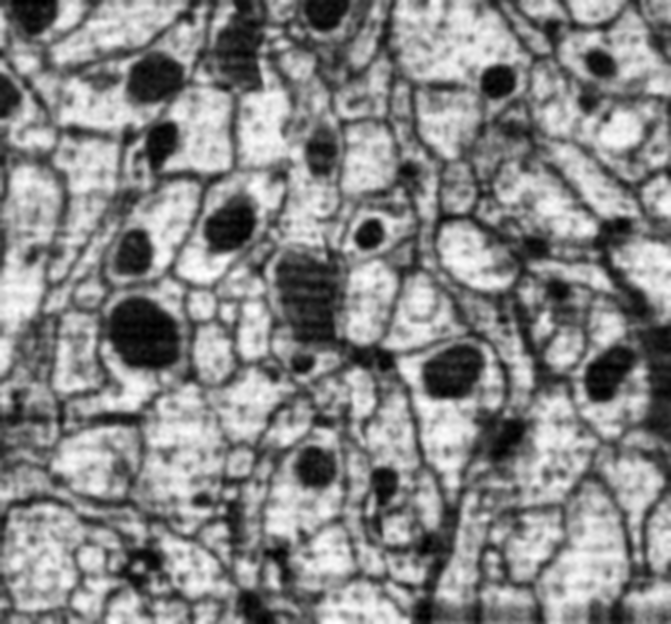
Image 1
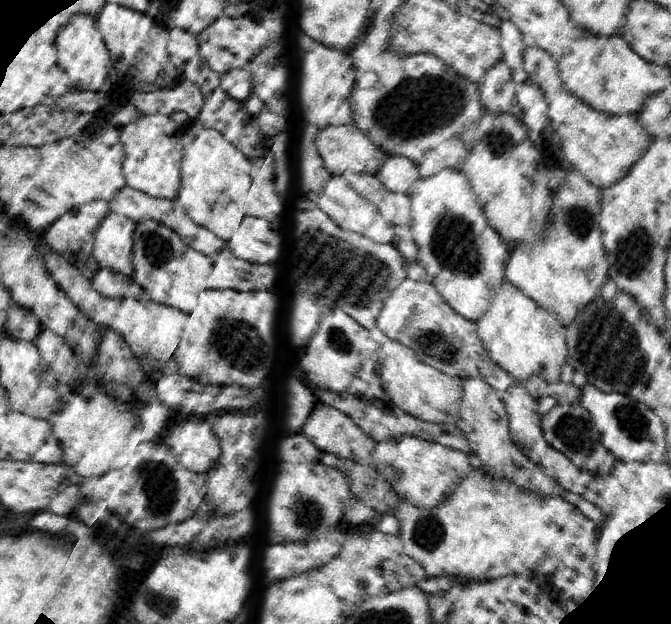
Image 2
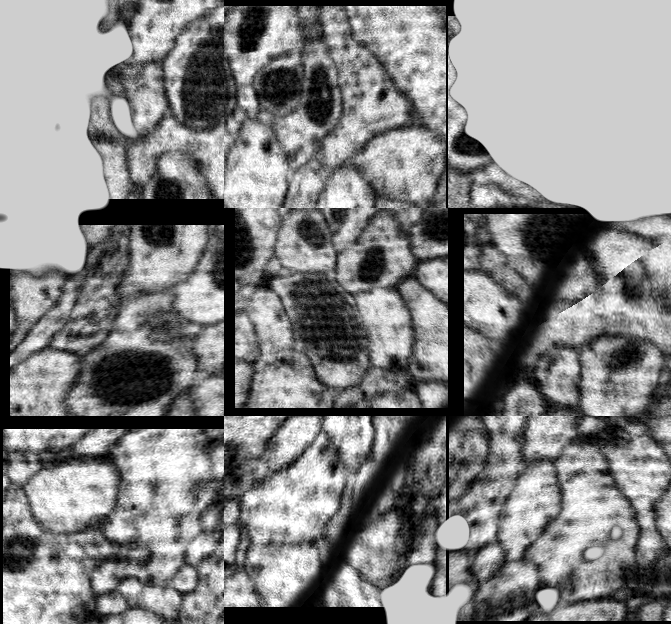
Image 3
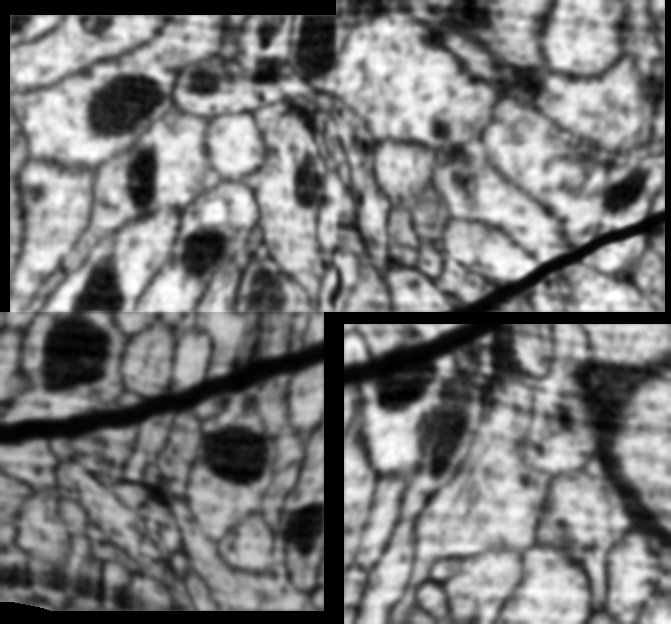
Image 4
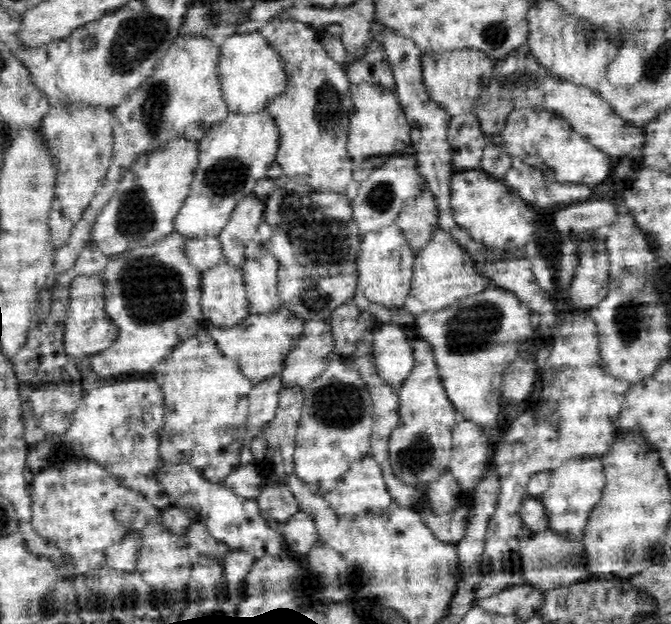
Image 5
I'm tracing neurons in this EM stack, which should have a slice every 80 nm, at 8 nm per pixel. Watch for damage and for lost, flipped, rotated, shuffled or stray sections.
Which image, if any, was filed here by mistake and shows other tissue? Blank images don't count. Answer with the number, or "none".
none

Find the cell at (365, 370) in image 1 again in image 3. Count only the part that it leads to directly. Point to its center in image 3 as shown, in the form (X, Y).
(350, 421)

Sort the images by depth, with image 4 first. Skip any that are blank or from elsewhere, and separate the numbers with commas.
4, 5, 1, 2, 3

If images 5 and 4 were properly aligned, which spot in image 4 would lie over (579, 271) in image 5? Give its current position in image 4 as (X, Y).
(519, 350)

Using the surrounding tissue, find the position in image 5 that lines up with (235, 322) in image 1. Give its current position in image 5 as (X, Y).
(246, 270)

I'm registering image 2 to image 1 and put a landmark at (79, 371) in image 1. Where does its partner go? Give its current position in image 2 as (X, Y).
(433, 29)

